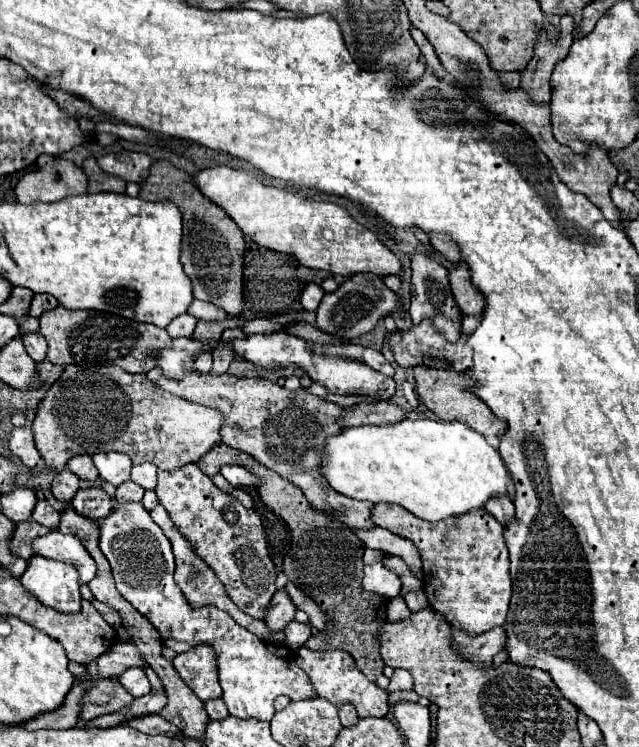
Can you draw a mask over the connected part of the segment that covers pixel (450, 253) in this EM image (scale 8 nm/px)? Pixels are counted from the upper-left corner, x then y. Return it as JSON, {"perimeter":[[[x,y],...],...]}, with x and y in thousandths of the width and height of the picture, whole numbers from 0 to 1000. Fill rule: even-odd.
{"perimeter":[[[671,311],[671,324],[681,335],[687,335],[703,351],[718,353],[721,351],[721,337],[715,324],[703,316],[703,313],[690,313],[690,311]]]}

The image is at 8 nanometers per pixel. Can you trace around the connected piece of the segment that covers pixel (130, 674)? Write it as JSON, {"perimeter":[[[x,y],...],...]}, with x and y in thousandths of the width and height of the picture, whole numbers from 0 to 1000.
{"perimeter":[[[218,892],[196,897],[196,900],[186,905],[186,913],[189,913],[192,921],[196,921],[205,932],[211,932],[211,934],[214,934],[214,932],[227,932],[227,929],[236,924],[233,910],[230,910],[227,900],[224,900]]]}

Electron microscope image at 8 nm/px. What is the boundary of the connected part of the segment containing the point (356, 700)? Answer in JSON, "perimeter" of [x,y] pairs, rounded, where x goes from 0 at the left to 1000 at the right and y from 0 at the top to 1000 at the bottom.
{"perimeter":[[[471,865],[465,870],[465,889],[480,900],[480,905],[487,905],[487,913],[496,924],[496,929],[509,937],[515,937],[524,945],[534,942],[552,942],[562,961],[603,961],[609,953],[609,937],[606,937],[606,926],[599,921],[593,921],[587,913],[577,913],[556,892],[556,886],[549,884],[549,878],[537,870],[512,870],[512,873],[490,873],[477,865]]]}

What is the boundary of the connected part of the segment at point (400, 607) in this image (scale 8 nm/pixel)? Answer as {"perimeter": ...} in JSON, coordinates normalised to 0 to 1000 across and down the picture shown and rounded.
{"perimeter":[[[621,798],[621,801],[615,801],[615,803],[609,803],[609,809],[606,809],[606,830],[628,830],[628,827],[637,827],[643,819],[640,819],[640,814],[637,814],[637,809],[634,809],[634,803],[628,801],[628,798]]]}

